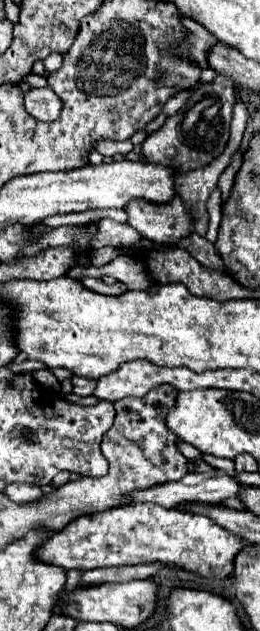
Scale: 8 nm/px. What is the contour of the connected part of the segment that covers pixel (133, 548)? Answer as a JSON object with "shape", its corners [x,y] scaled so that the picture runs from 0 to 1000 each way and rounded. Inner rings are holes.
{"shape":[[[500,799],[500,802],[454,802],[408,811],[377,815],[331,815],[292,824],[277,824],[254,837],[231,843],[192,846],[138,872],[138,887],[231,897],[246,903],[362,903],[392,897],[477,897],[477,894],[562,894],[562,891],[631,891],[631,894],[677,894],[715,903],[762,906],[777,913],[831,913],[862,916],[900,900],[900,884],[931,872],[931,856],[877,840],[846,837],[792,818],[715,815],[685,811],[677,805],[646,808],[600,799]]]}

